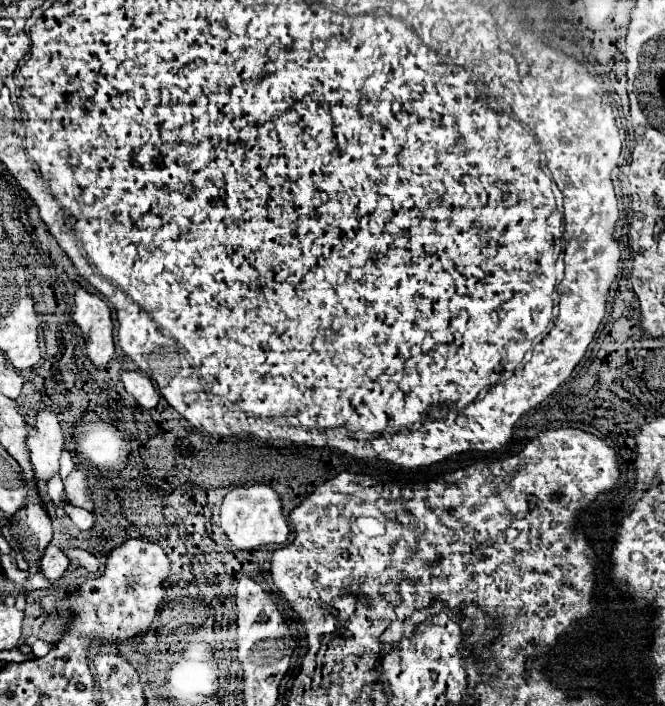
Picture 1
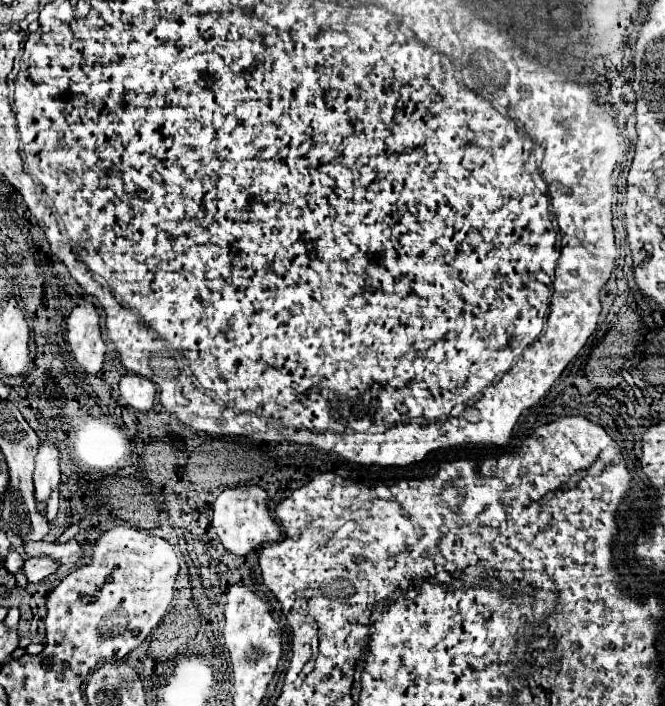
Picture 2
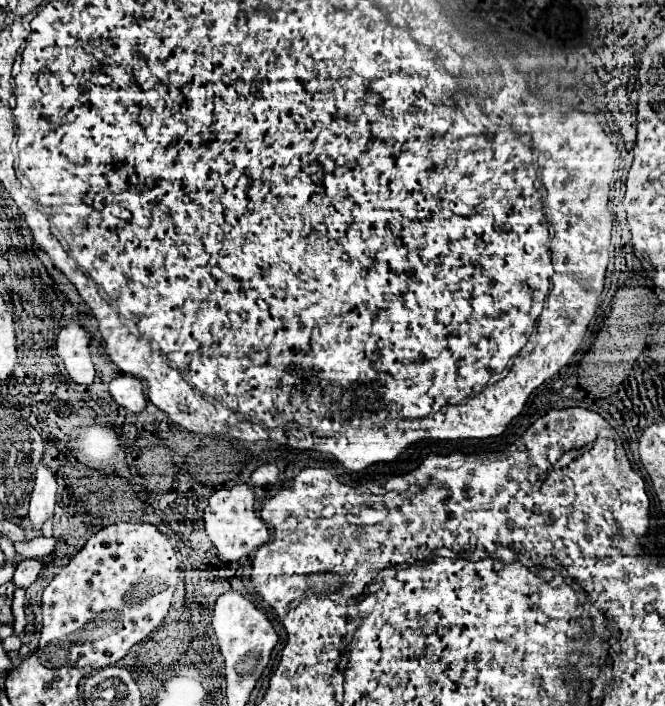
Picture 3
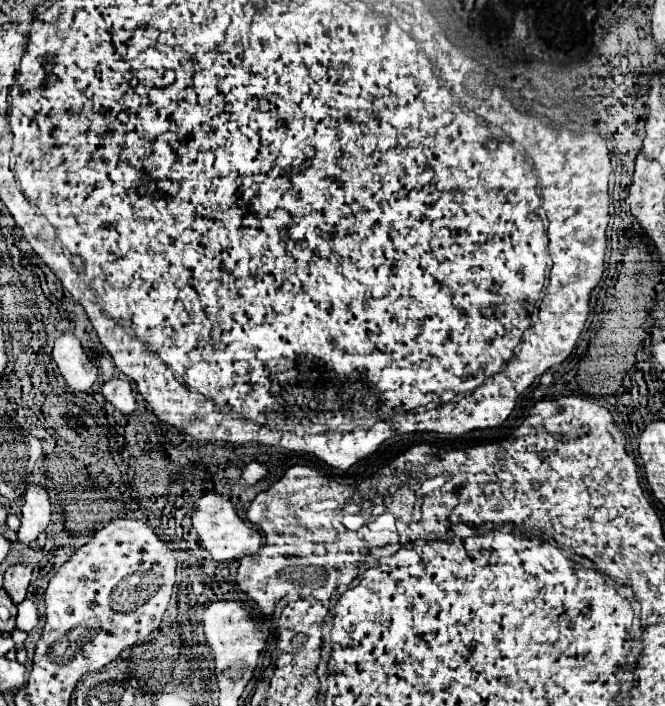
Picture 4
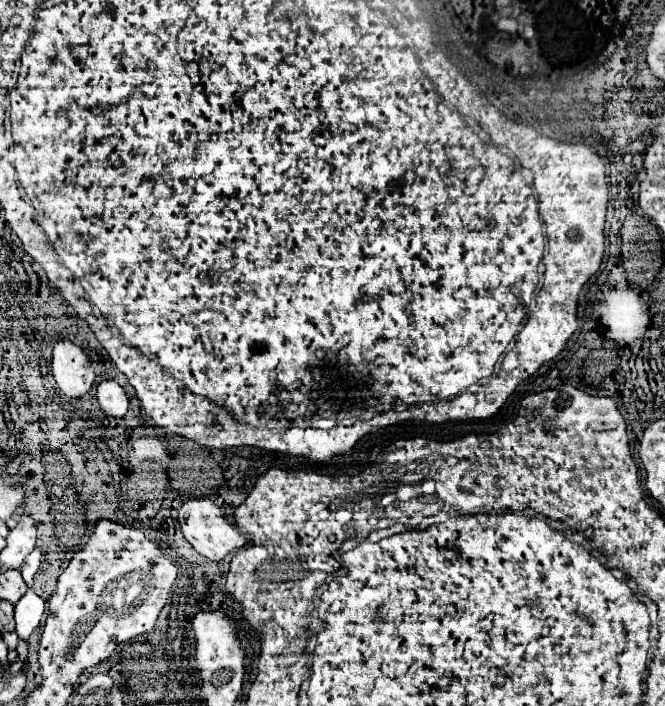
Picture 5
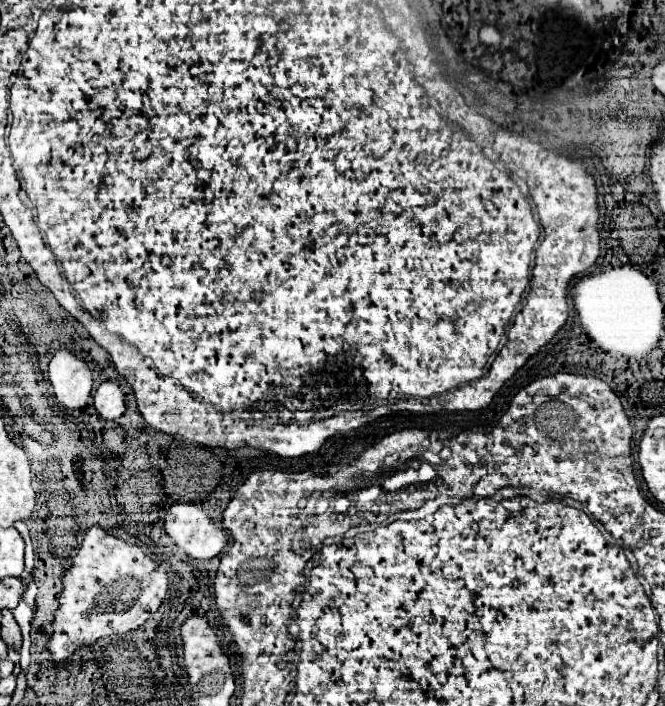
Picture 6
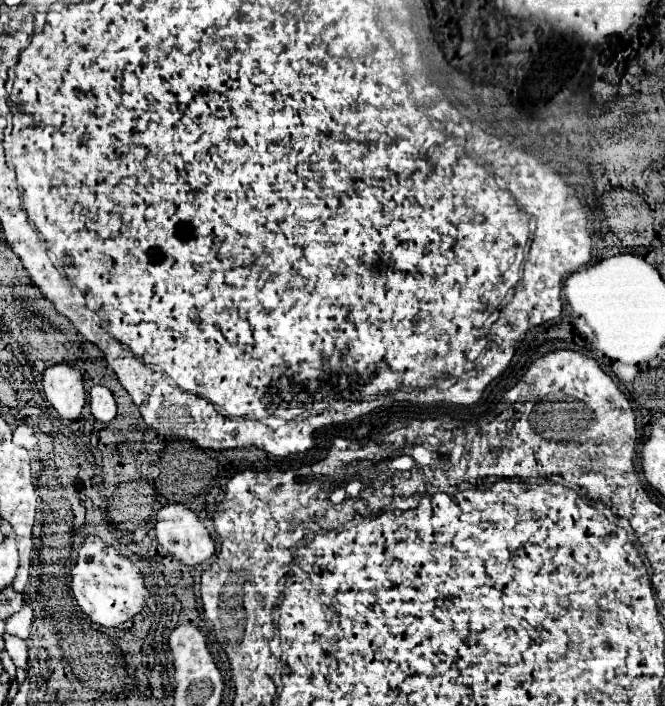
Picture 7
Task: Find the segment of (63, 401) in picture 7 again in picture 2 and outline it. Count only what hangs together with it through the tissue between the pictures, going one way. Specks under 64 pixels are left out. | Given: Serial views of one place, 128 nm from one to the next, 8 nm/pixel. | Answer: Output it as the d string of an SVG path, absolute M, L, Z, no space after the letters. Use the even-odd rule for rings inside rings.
M88 304L90 308L74 308L72 314L68 316L68 326L66 326L66 332L68 332L68 346L74 354L74 360L76 364L86 372L86 374L94 374L96 370L102 368L102 362L104 362L104 342L102 342L102 336L100 336L100 318L98 318L98 312L96 308L92 308L92 304Z

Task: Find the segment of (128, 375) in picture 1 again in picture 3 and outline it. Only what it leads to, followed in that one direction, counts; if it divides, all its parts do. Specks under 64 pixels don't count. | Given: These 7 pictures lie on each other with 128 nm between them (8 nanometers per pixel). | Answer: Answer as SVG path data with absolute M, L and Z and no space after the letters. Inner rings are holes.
M120 374L110 382L110 396L120 404L122 408L130 412L142 412L146 406L146 394L144 394L144 384L134 378Z

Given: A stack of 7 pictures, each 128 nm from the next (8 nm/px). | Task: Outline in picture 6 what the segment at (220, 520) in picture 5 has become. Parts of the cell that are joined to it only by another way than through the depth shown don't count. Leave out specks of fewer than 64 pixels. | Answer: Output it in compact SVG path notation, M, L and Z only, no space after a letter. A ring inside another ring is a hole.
M182 502L166 508L164 530L194 560L208 560L222 554L226 534L196 504Z

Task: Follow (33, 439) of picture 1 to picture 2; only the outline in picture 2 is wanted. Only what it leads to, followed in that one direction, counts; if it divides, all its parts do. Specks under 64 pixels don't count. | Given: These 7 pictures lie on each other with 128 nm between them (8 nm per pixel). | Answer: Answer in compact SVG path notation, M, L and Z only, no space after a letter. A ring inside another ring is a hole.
M40 444L36 456L36 470L34 470L34 488L38 504L46 504L50 494L60 484L60 468L58 468L58 450L52 444Z

